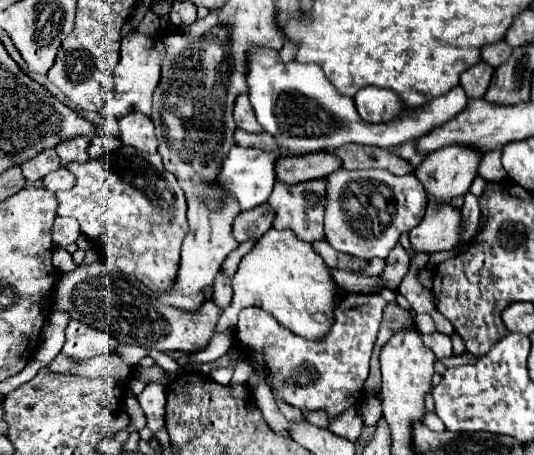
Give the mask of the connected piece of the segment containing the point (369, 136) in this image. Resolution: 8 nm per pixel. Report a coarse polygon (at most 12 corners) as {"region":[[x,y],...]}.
{"region":[[248,51],[248,97],[280,149],[420,139],[468,103],[462,87],[388,123],[360,119],[314,63]]}

